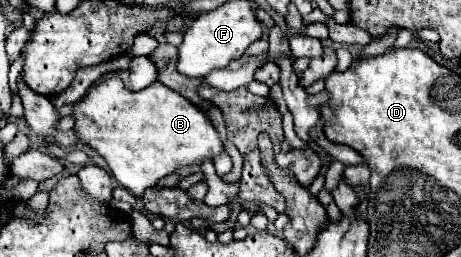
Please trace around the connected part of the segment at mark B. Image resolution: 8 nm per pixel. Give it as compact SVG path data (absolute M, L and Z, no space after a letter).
M111 76L101 84L95 84L85 94L85 98L75 104L73 118L77 136L105 158L117 184L123 186L127 192L131 192L135 198L143 198L145 190L153 188L159 178L169 176L185 166L201 166L203 160L207 158L213 160L215 156L225 152L219 132L209 120L209 114L203 108L189 102L179 92L163 86L161 82L153 82L149 88L141 92L129 92L121 82L121 78Z

